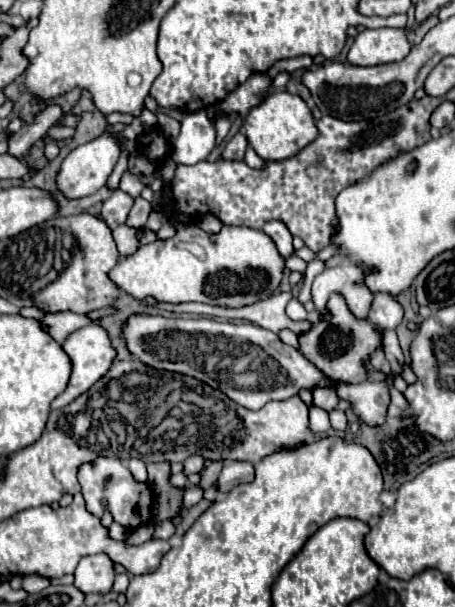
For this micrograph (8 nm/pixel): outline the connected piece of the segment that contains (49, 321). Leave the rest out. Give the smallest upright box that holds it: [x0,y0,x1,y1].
[20,307,92,343]

